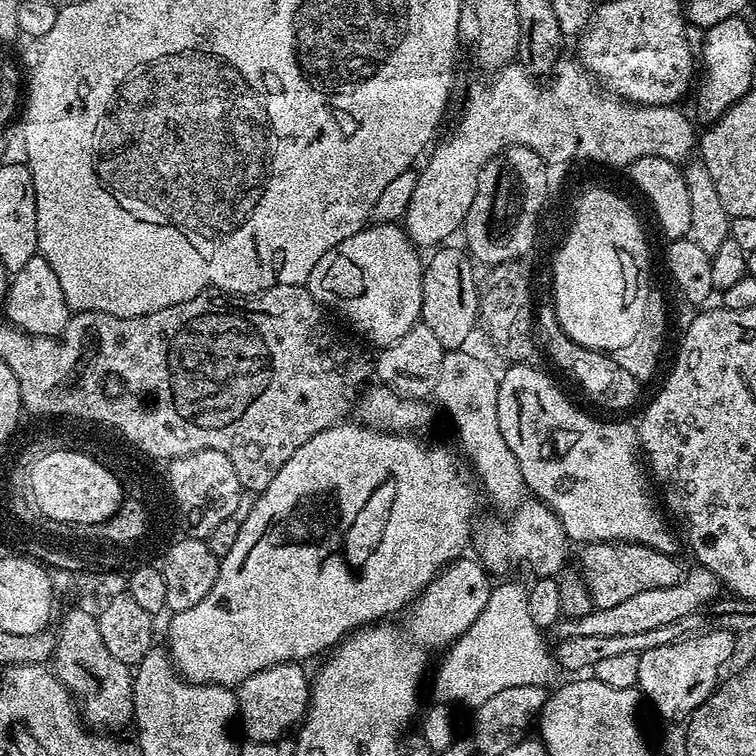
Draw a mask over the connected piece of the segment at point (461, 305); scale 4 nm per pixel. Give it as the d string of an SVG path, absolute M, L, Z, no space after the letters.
M440 246L431 253L432 257L427 257L426 263L423 265L420 273L420 320L430 326L431 333L434 338L438 338L438 342L442 342L445 350L461 349L468 339L472 336L472 327L478 324L478 308L475 303L472 304L464 297L466 285L462 282L462 265L460 265L460 252L456 248L448 248L449 246Z

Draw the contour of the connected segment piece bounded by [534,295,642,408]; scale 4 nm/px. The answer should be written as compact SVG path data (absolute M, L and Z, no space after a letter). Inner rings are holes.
M551 295L544 296L541 298L541 300L539 297L539 299L537 299L535 301L535 304L534 304L534 324L535 324L535 327L538 329L539 339L542 341L542 344L543 344L542 339L544 339L544 344L546 347L548 347L548 352L550 355L552 355L553 362L556 363L557 366L560 367L562 371L569 372L569 374L572 375L573 378L576 379L578 383L580 383L581 390L584 391L585 394L588 395L589 398L592 399L594 403L601 404L601 406L604 408L628 408L631 406L632 403L635 402L636 395L639 394L640 388L642 388L641 381L636 380L634 378L634 374L630 374L626 370L622 370L622 366L618 366L618 362L616 361L615 355L609 354L603 350L597 350L595 348L584 348L578 342L574 342L573 340L571 340L570 337L568 337L567 334L564 333L564 327L560 324L560 320L556 316L556 306L555 306L553 297Z

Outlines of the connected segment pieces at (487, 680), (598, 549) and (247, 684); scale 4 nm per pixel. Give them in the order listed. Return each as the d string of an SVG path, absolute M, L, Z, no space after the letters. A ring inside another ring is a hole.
M497 583L492 589L490 598L478 614L478 618L451 646L443 653L444 661L436 672L436 696L440 702L451 702L456 704L469 704L472 710L482 706L486 698L494 698L498 690L506 690L510 686L534 686L535 684L547 686L555 685L556 679L562 676L562 669L555 659L544 649L540 641L541 629L534 626L530 619L530 606L528 605L528 588L520 584Z
M592 542L580 556L578 571L588 588L593 605L597 608L618 606L625 598L631 598L641 590L654 590L662 586L674 586L682 575L682 567L666 552L659 552L645 544L631 542Z
M300 662L291 664L275 664L266 670L258 670L250 678L246 678L238 686L238 720L244 723L244 736L249 740L258 742L276 742L283 732L288 732L301 723L302 717L308 707L308 694L310 691L309 673L304 673L305 665Z

